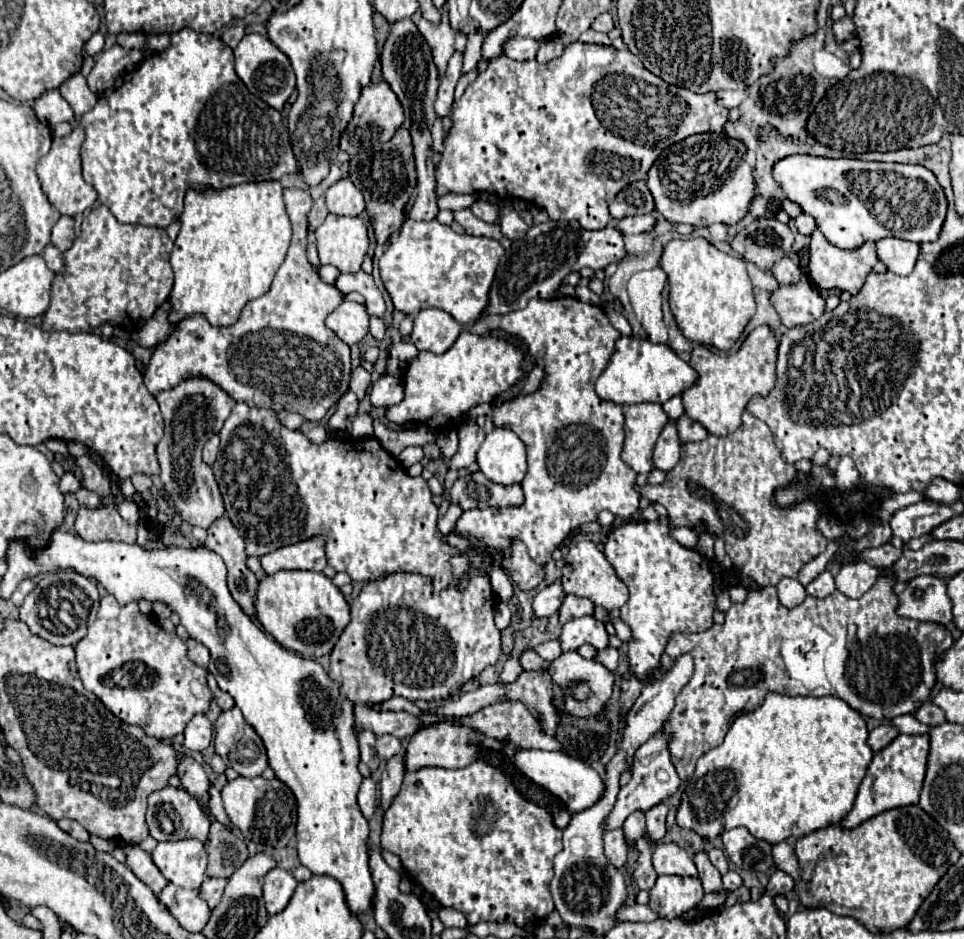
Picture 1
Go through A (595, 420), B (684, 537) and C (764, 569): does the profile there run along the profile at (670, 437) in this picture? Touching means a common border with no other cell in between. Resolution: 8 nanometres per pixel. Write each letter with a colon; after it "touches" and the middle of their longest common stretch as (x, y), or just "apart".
A: apart
B: apart
C: touches (678, 460)

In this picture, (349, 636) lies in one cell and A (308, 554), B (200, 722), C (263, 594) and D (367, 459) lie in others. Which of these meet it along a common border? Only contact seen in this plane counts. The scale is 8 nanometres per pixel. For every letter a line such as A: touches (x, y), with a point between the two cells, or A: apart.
A: apart
B: apart
C: touches (343, 629)
D: touches (431, 581)

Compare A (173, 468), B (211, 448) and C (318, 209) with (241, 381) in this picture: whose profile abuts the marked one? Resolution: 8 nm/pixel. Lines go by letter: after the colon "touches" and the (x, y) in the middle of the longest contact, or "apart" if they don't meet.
A: touches (207, 378)
B: apart
C: touches (308, 214)

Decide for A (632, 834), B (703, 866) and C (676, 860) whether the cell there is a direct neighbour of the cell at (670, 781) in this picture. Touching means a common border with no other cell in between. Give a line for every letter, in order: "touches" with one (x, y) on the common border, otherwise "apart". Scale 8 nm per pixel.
A: touches (630, 814)
B: apart
C: apart

